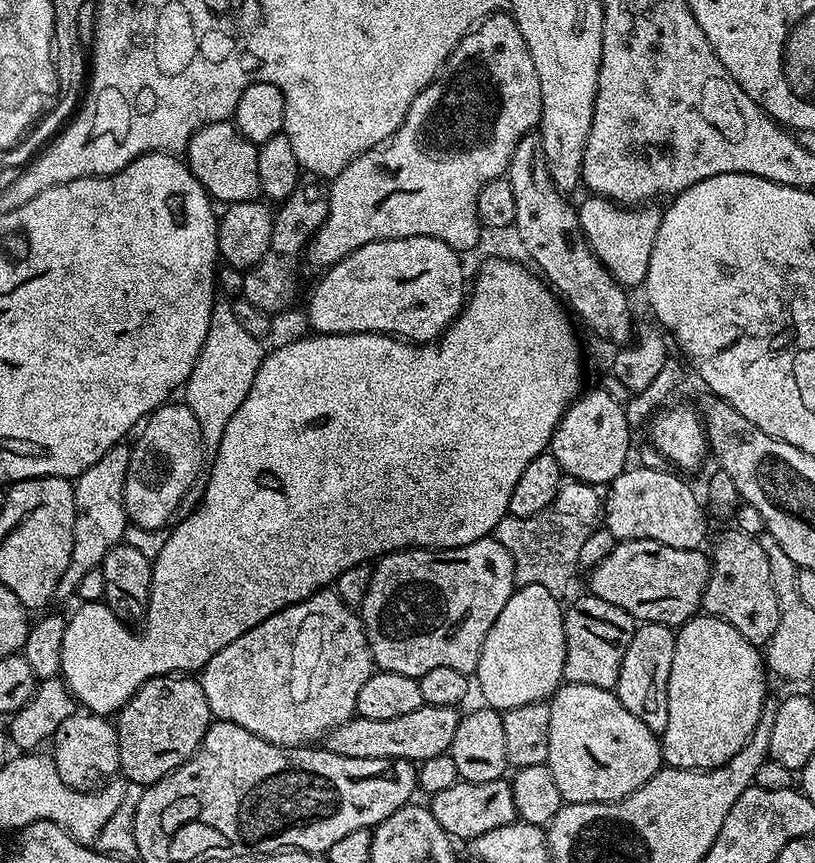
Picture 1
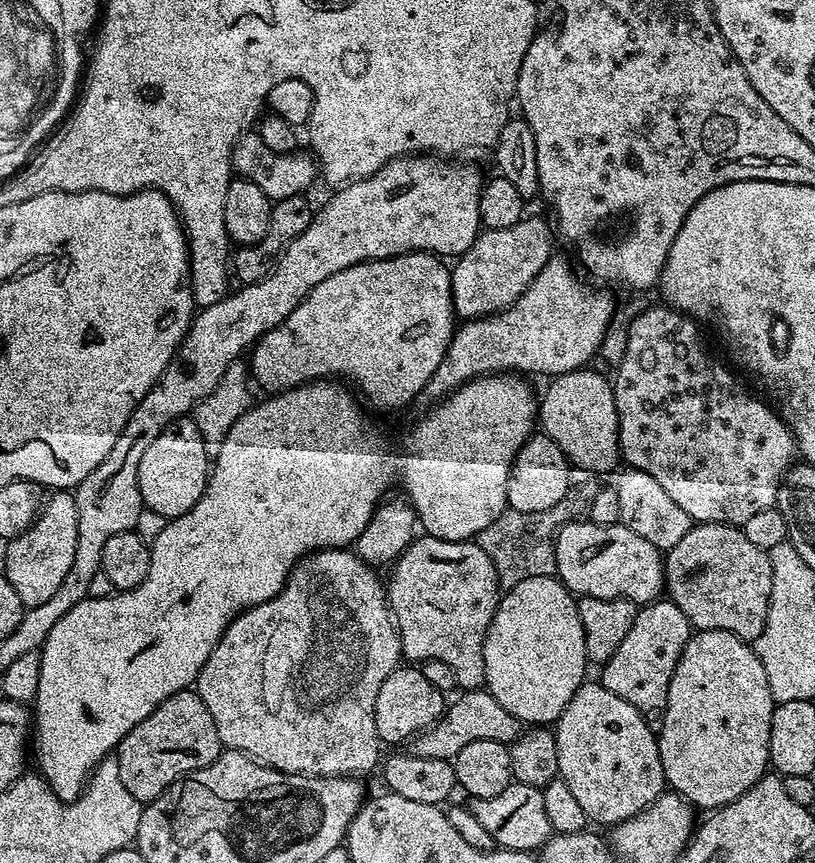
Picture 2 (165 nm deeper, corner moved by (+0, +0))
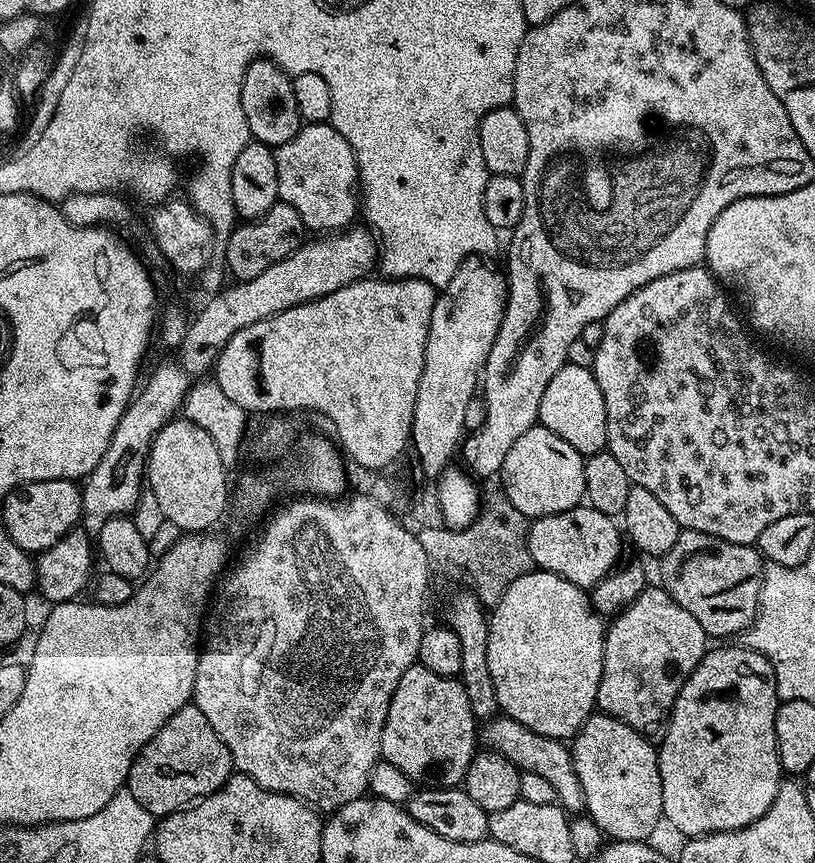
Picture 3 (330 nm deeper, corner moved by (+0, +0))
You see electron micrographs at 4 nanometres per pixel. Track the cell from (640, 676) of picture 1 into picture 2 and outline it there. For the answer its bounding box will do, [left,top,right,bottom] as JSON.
[599,598,693,718]

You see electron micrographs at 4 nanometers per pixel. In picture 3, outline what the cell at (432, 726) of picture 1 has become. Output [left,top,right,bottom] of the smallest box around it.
[478,714,584,814]

